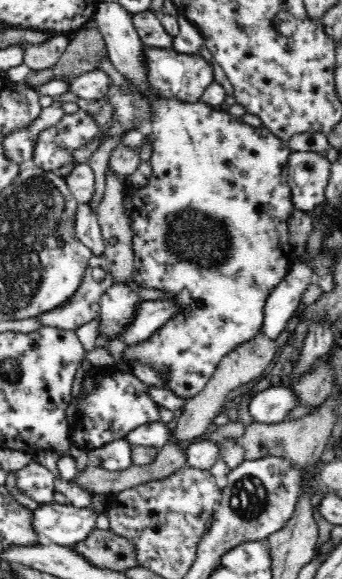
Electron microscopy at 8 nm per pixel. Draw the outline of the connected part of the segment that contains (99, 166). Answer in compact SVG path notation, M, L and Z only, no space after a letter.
M125 133L113 135L111 139L104 141L101 146L99 146L99 149L90 156L87 163L95 175L95 195L93 195L93 199L89 202L89 206L91 206L91 209L93 209L95 213L104 196L106 188L105 171L107 171L107 167L109 166L110 154L120 145L124 135Z

